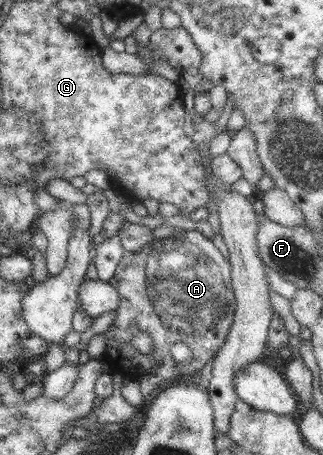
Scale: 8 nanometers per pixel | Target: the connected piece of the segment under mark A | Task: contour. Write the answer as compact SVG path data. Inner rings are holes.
M179 231L149 241L149 245L137 254L124 251L108 282L117 288L120 302L113 321L104 332L105 349L101 360L110 375L119 373L123 379L137 382L143 401L155 390L162 391L181 378L190 378L191 372L199 370L214 356L233 324L237 299L232 283L232 265L225 260L225 256L221 256L221 248L213 244L209 235L205 236L205 231ZM139 332L144 332L152 340L149 355L141 354L130 345L130 340Z

